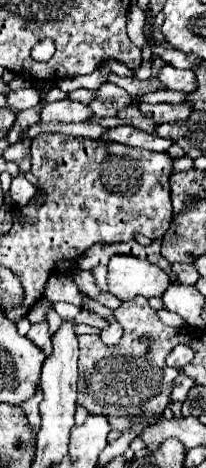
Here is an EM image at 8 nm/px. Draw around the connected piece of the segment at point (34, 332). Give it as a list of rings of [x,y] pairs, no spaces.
[[[39,323],[39,325],[33,325],[27,333],[27,339],[33,341],[37,347],[41,347],[41,351],[45,351],[45,355],[49,357],[53,353],[53,347],[51,347],[51,337],[49,337],[49,327],[47,323]]]

